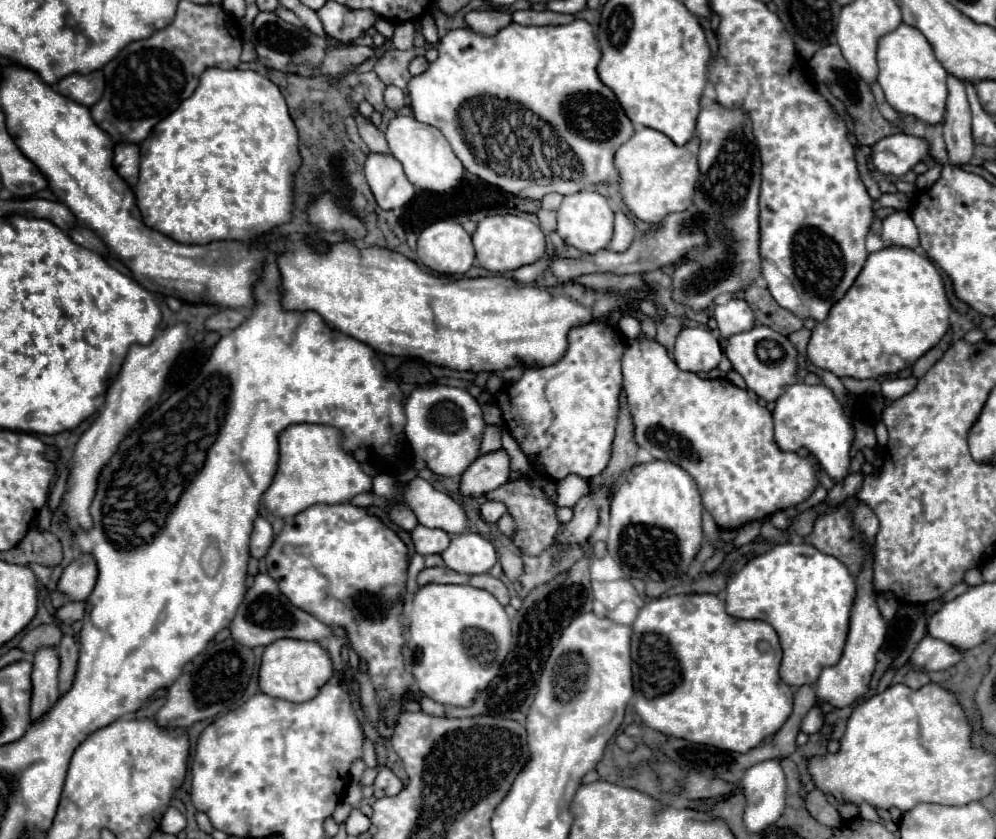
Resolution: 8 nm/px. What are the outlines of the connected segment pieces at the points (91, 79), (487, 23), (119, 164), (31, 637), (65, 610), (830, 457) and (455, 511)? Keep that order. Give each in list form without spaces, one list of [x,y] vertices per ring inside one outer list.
[[[95,70],[87,76],[71,74],[63,80],[59,80],[57,90],[59,90],[59,94],[63,94],[63,96],[67,96],[67,98],[83,104],[83,106],[93,106],[101,98],[103,86],[105,86],[103,72]]]
[[[489,10],[489,12],[467,12],[465,16],[465,22],[467,26],[477,32],[477,34],[483,34],[483,36],[495,36],[501,28],[509,26],[513,20],[511,20],[511,14],[507,12],[501,12],[501,10]]]
[[[117,144],[113,158],[117,174],[135,188],[139,178],[139,146],[137,144]]]
[[[57,622],[55,624],[41,624],[39,628],[35,628],[23,636],[19,648],[25,654],[33,654],[41,646],[57,646],[61,642],[61,636],[63,636],[63,632]]]
[[[67,602],[57,610],[57,618],[63,624],[73,624],[75,620],[81,620],[85,614],[85,602]]]
[[[797,382],[785,390],[785,394],[777,400],[777,406],[773,410],[773,420],[775,420],[775,442],[779,444],[781,450],[785,452],[795,452],[801,446],[807,448],[821,468],[829,474],[833,482],[841,482],[849,474],[849,464],[851,464],[851,444],[853,444],[853,426],[833,394],[831,388],[825,384],[815,384],[807,386],[803,382]]]
[[[413,478],[405,488],[401,502],[407,502],[409,508],[417,514],[419,524],[427,528],[441,528],[449,534],[467,532],[467,514],[465,510],[447,494],[435,490],[427,480]]]

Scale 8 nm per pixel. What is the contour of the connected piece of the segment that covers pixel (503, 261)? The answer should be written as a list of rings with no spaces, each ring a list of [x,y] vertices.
[[[487,216],[477,224],[473,234],[477,262],[489,272],[511,272],[525,264],[537,262],[545,254],[545,236],[537,224],[523,216]]]

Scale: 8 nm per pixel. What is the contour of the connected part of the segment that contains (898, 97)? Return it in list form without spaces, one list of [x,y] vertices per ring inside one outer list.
[[[901,22],[895,30],[883,34],[877,42],[877,80],[887,102],[901,114],[909,112],[927,124],[939,124],[945,116],[945,68],[935,58],[927,38],[915,28]]]

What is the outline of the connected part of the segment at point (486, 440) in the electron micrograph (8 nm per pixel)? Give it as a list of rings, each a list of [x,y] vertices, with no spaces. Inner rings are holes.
[[[487,426],[487,428],[485,428],[483,442],[481,442],[481,452],[483,452],[483,454],[495,452],[495,450],[501,448],[501,432],[503,432],[501,426]]]

